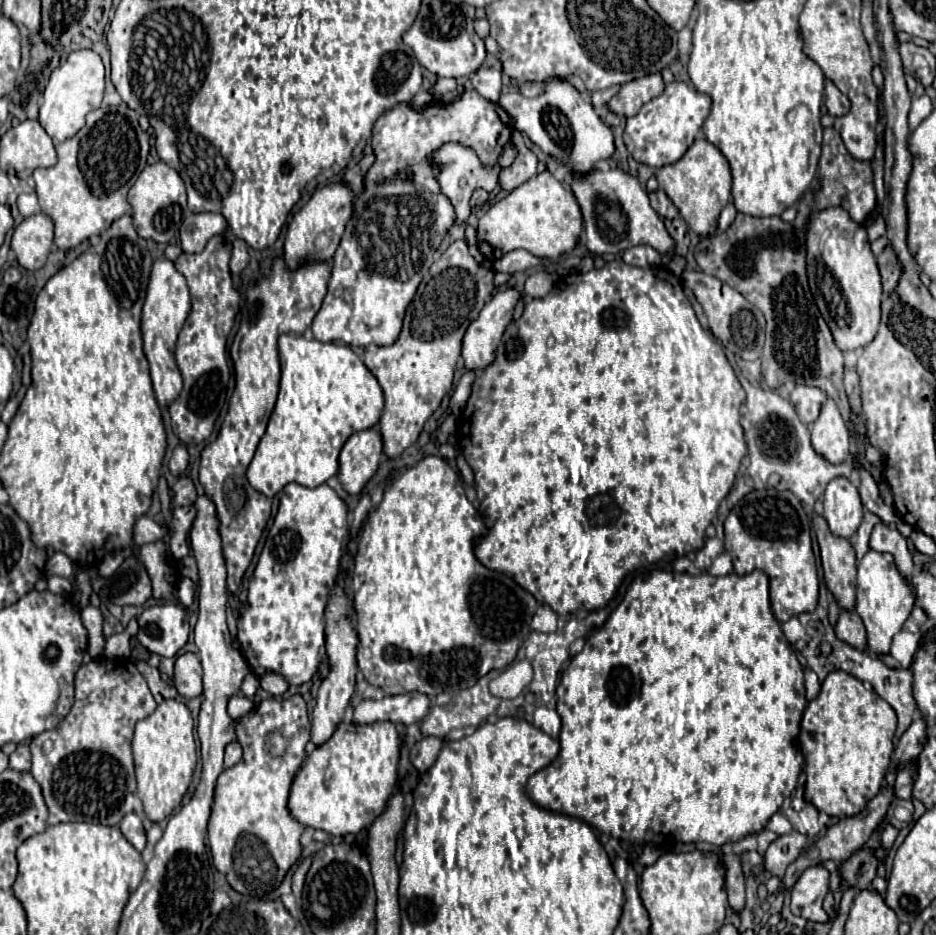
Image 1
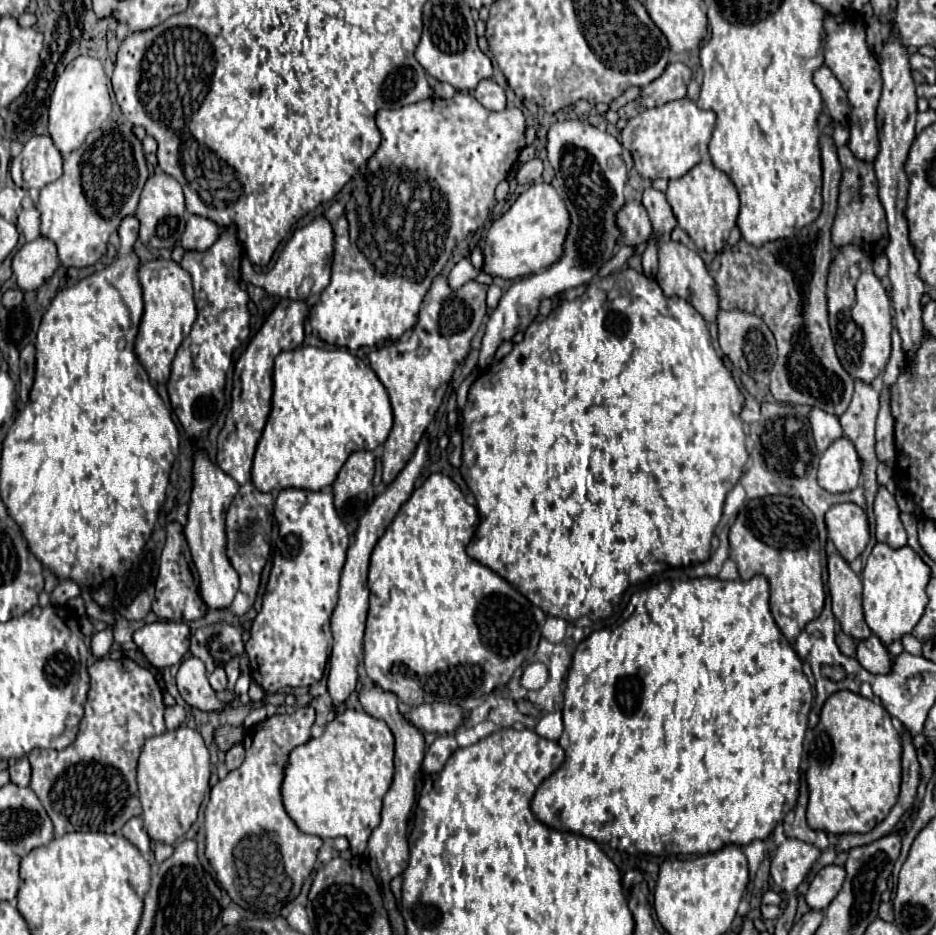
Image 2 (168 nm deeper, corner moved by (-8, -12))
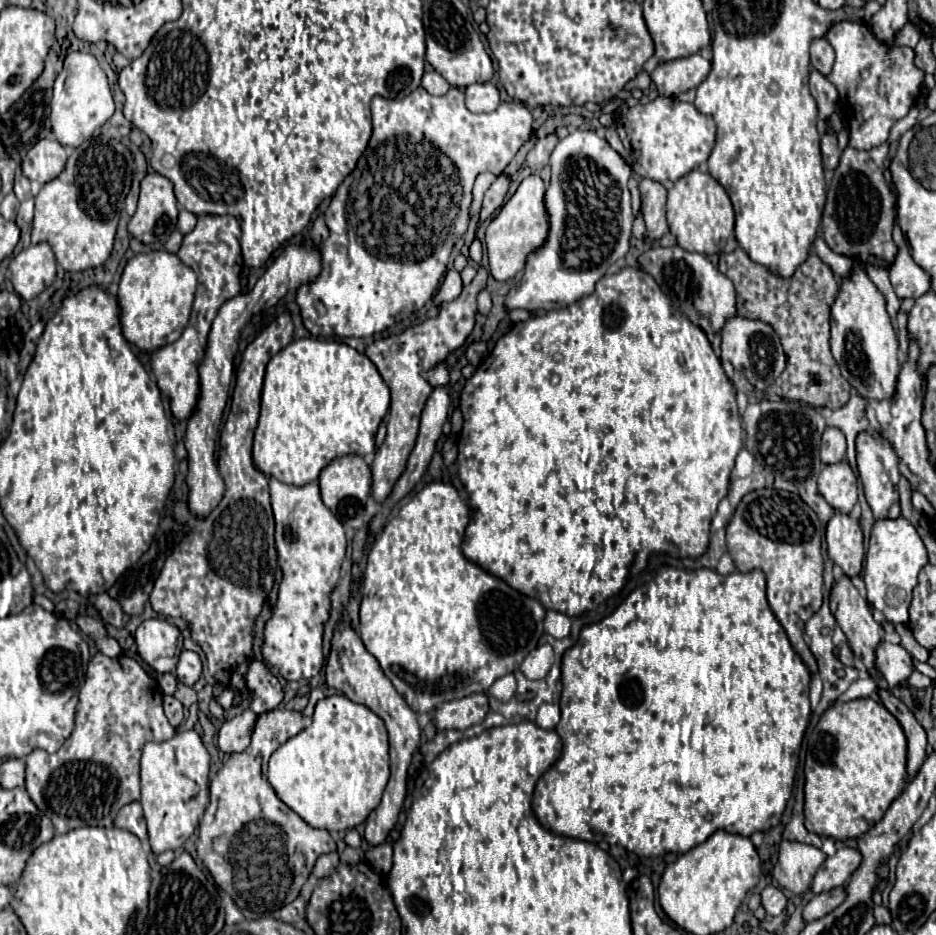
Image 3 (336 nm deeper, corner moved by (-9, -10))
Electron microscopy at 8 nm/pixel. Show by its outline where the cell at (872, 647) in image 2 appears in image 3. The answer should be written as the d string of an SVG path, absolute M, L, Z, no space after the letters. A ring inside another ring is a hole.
M880 642L876 650L876 662L878 662L878 670L882 672L890 688L908 686L908 678L914 670L914 662L912 656L900 644Z

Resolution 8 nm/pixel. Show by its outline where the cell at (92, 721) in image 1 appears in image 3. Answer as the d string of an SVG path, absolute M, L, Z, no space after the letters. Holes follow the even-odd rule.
M96 654L86 672L86 684L80 690L76 706L76 728L62 748L54 754L44 750L32 750L26 756L26 790L30 800L44 812L54 828L64 834L80 826L100 826L112 828L116 812L132 802L140 800L140 754L146 742L164 742L176 734L176 728L168 722L162 712L162 690L156 680L152 680L142 666L128 658L108 658Z

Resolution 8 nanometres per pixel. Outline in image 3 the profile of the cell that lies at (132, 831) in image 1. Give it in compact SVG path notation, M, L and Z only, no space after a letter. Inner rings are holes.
M130 802L126 806L120 808L118 816L114 818L114 826L130 830L132 834L136 834L140 838L140 842L146 846L148 842L148 834L146 834L146 820L142 816L142 806L140 802Z

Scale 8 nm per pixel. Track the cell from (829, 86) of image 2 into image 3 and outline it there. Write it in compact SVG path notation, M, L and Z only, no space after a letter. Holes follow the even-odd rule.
M826 36L812 40L810 56L812 56L812 66L816 70L820 70L824 76L828 76L828 72L832 70L832 64L834 64L834 50L832 50L830 42L826 40Z

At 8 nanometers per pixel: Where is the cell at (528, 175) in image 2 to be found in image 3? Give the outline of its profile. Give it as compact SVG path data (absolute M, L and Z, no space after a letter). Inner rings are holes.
M548 134L546 138L538 140L536 146L526 156L526 166L530 166L532 170L542 170L548 164L550 154L552 154L556 142L558 142L558 136L556 134Z

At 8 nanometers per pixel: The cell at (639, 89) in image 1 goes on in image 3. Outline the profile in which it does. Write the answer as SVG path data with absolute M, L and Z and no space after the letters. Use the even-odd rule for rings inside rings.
M700 54L678 58L658 64L652 72L652 80L662 96L676 96L690 88L696 88L710 72L710 60Z

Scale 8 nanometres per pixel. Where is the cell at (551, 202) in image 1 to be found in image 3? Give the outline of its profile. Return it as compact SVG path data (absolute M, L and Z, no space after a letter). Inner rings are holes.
M530 174L524 178L514 192L514 196L500 208L498 216L486 228L486 248L490 260L490 274L494 280L504 282L516 276L516 272L524 270L524 260L532 248L544 244L544 236L548 236L548 218L544 216L544 182L538 174Z

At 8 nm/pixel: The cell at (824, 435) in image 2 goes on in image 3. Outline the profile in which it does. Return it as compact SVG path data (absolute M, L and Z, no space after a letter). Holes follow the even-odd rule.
M828 428L822 436L820 456L824 464L838 464L844 460L846 454L846 440L838 428Z

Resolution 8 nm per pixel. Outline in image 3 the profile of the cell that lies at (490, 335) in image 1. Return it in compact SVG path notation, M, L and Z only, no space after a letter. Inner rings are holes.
M576 130L556 144L550 156L550 166L552 178L544 194L548 236L540 248L528 254L522 280L506 296L508 310L512 308L558 310L570 306L576 300L590 296L594 292L596 280L600 280L606 274L608 266L628 252L634 214L630 208L630 190L628 190L630 166L622 160L622 156L614 152L610 144L604 138L600 138L594 130Z

